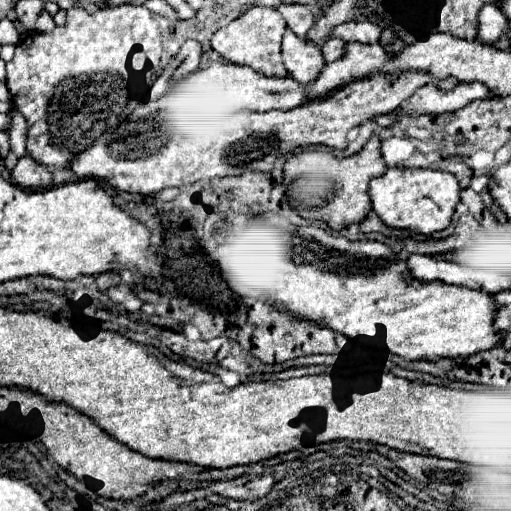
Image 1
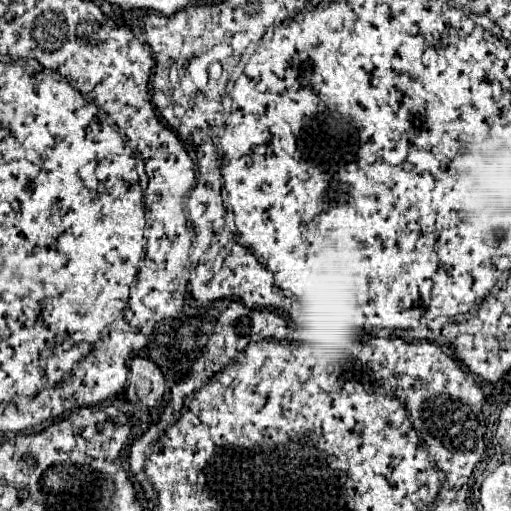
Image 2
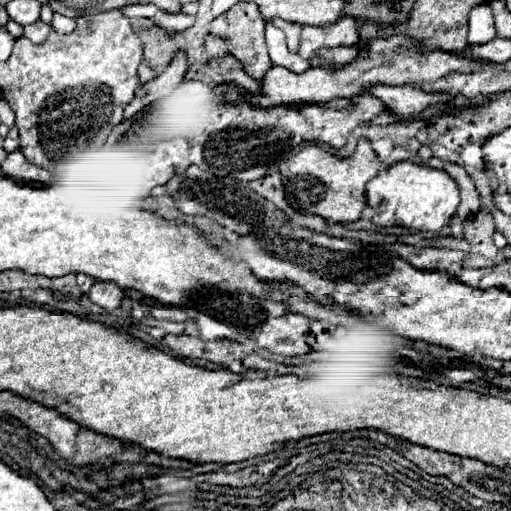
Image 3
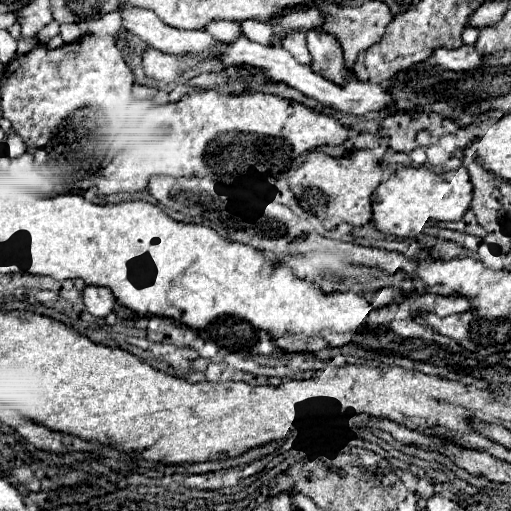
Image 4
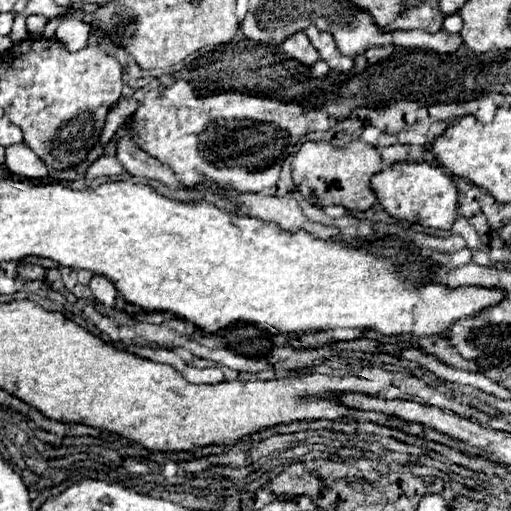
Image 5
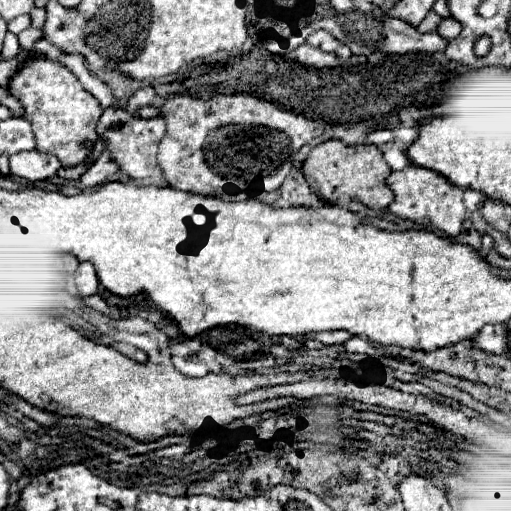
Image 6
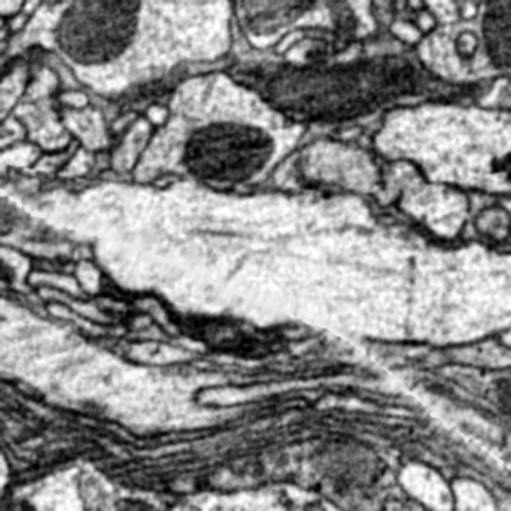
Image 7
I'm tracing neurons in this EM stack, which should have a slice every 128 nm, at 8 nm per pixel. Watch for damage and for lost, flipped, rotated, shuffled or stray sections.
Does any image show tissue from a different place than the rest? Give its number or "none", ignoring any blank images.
2

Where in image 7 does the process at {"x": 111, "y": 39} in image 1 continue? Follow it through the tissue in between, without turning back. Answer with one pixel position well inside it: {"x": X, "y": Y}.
{"x": 37, "y": 109}

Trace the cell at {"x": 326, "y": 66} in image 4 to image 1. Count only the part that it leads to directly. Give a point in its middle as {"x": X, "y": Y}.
{"x": 364, "y": 33}

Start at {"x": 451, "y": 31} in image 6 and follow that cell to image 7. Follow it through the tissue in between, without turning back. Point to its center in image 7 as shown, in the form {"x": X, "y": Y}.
{"x": 426, "y": 22}

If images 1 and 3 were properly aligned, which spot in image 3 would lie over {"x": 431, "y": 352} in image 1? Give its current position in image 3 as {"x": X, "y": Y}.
{"x": 439, "y": 352}

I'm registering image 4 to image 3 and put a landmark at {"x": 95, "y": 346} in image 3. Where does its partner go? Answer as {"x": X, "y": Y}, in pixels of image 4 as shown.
{"x": 82, "y": 355}

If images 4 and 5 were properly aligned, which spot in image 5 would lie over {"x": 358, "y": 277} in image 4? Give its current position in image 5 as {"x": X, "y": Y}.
{"x": 355, "y": 264}

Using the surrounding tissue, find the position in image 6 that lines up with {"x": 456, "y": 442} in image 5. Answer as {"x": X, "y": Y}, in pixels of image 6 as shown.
{"x": 448, "y": 438}

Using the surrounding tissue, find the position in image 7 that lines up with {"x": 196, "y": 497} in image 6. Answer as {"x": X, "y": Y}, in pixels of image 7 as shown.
{"x": 209, "y": 500}

